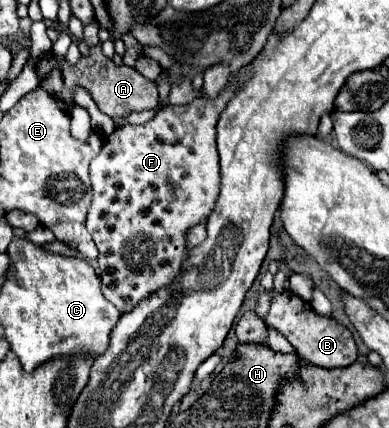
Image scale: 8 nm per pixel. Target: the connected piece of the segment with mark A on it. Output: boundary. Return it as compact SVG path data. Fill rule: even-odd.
M92 46L88 50L88 54L80 56L80 60L76 64L68 64L66 60L60 60L54 52L46 52L40 54L38 60L34 62L34 72L40 78L40 84L52 74L52 70L58 68L62 72L64 78L64 88L60 94L56 96L56 102L60 104L60 108L64 108L64 112L72 112L74 108L74 100L72 100L72 90L76 86L84 88L90 92L92 100L98 104L98 108L102 112L106 112L110 118L124 118L130 112L142 112L142 110L150 110L158 106L158 90L156 84L150 82L148 78L144 78L142 74L138 74L134 68L124 66L124 64L116 64L114 60L110 60L108 56L104 56L100 46Z

